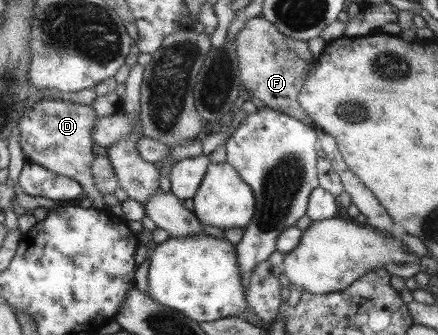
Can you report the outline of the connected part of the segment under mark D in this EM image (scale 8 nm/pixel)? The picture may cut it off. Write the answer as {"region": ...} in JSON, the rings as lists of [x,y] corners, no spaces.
{"region":[[[66,98],[42,99],[32,105],[32,110],[25,110],[17,122],[19,145],[26,160],[42,166],[42,168],[55,175],[65,176],[75,180],[83,190],[82,196],[86,196],[92,201],[91,206],[94,209],[107,210],[108,206],[104,204],[102,194],[96,190],[92,180],[92,172],[90,172],[92,159],[94,159],[94,154],[92,154],[92,127],[94,127],[94,121],[96,119],[98,119],[98,116],[92,110],[91,105],[74,103]]]}

